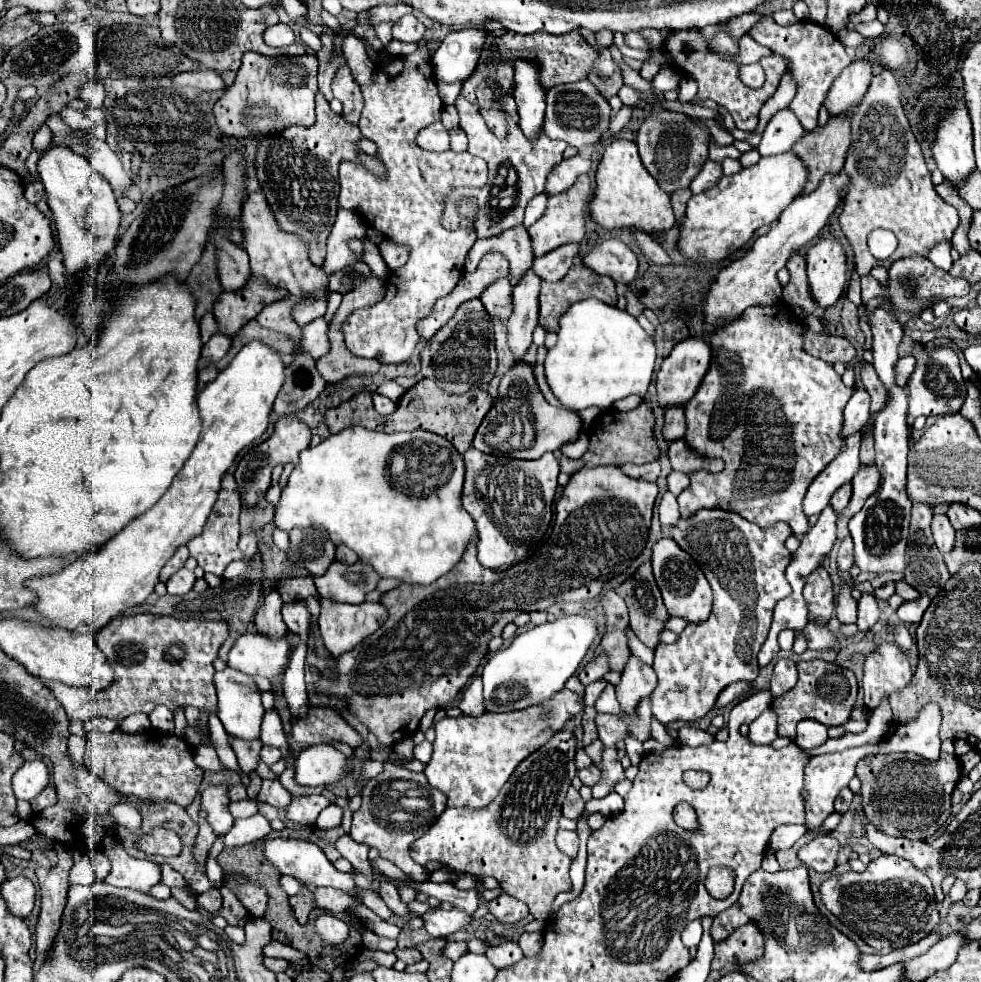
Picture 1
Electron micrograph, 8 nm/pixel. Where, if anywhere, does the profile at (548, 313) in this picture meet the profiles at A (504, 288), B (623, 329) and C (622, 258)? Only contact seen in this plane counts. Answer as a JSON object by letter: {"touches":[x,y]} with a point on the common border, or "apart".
{"A":"apart","B":{"touches":[581,300]},"C":{"touches":[595,271]}}

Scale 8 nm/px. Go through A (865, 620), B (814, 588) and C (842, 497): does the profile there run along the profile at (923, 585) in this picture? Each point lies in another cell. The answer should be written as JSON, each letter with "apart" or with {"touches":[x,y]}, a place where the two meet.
{"A":"apart","B":"apart","C":"apart"}

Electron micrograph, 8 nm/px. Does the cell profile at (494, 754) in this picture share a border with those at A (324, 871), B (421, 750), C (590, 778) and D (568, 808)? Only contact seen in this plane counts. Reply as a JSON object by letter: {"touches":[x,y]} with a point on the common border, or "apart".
{"A":"apart","B":{"touches":[431,754]},"C":"apart","D":"apart"}

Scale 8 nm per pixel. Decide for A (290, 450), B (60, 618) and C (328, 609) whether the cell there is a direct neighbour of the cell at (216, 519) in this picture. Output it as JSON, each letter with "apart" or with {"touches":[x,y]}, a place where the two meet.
{"A":{"touches":[237,489]},"B":{"touches":[210,511]},"C":"apart"}

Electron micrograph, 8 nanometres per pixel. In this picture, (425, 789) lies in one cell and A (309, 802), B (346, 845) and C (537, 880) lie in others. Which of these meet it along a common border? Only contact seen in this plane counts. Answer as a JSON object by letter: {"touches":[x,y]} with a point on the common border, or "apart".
{"A":"apart","B":{"touches":[359,841]},"C":{"touches":[420,837]}}

